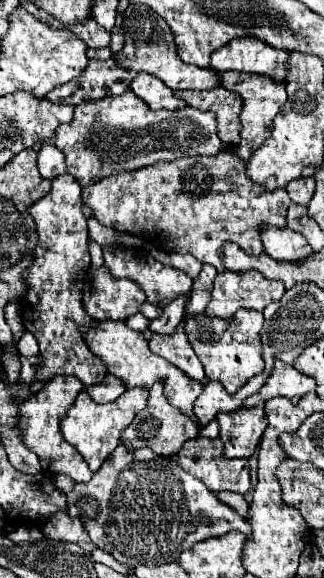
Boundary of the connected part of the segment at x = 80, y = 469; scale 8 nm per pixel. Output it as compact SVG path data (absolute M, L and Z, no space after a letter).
M55 376L51 382L47 382L37 394L27 398L19 406L19 428L21 428L21 438L29 450L33 450L41 466L47 474L67 474L75 482L89 482L93 472L85 464L85 458L79 454L75 446L71 446L63 434L61 434L61 418L65 416L67 408L73 404L75 396L83 390L83 384L73 378L73 376Z

